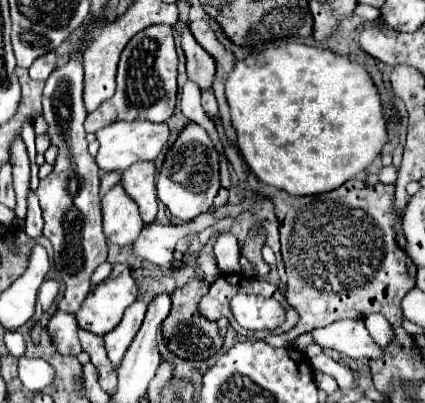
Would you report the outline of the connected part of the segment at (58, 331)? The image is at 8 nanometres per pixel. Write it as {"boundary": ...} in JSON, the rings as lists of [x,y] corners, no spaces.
{"boundary":[[[56,311],[48,321],[48,333],[60,355],[78,355],[82,351],[74,315]]]}

